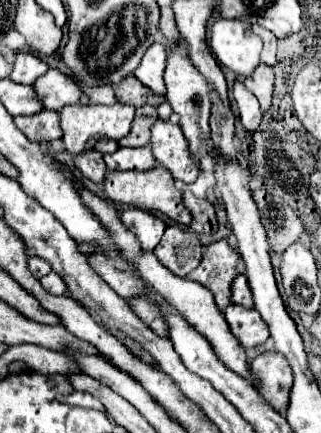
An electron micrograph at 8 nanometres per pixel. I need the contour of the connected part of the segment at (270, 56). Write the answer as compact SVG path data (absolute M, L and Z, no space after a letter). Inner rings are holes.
M252 26L252 32L258 34L264 40L264 50L262 50L262 64L266 66L276 66L276 36L272 32L268 32L262 26Z

